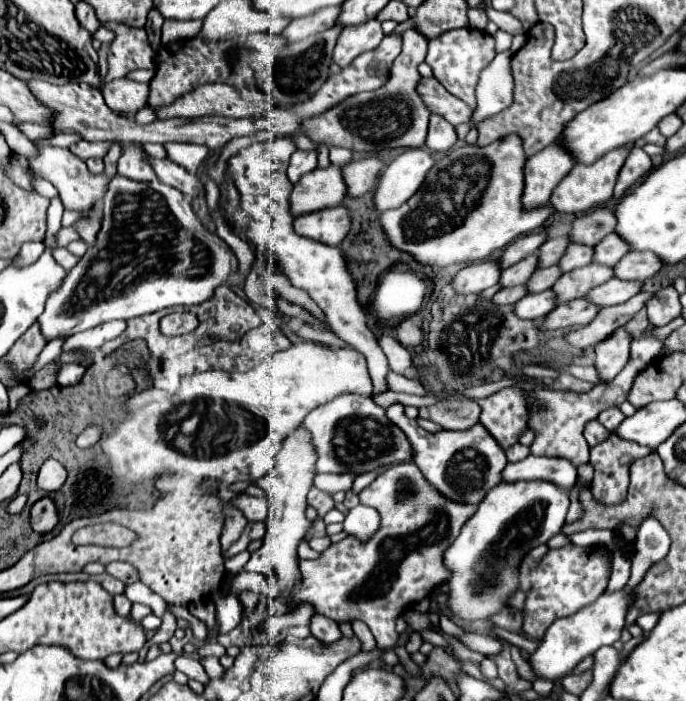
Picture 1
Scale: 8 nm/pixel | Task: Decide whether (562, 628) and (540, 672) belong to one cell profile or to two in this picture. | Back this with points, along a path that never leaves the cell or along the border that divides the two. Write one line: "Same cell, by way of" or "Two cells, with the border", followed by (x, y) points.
Same cell, by way of (559, 654)

